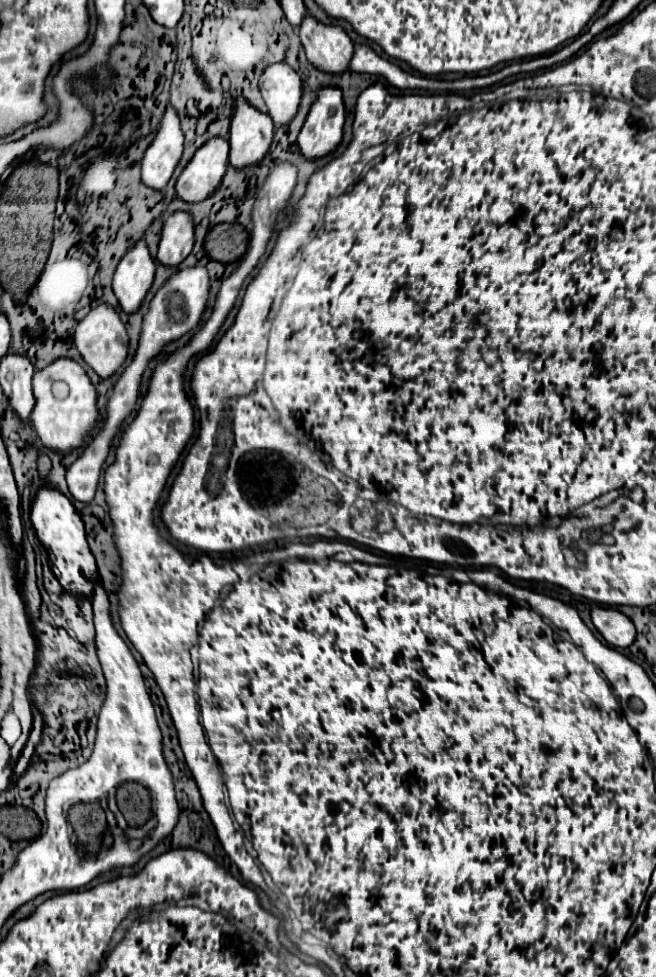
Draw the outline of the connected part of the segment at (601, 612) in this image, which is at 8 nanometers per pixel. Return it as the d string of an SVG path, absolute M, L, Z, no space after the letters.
M596 606L592 610L592 622L610 646L626 648L636 638L636 628L634 628L632 620L618 610Z

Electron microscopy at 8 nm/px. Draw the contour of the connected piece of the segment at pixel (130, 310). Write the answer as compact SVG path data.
M140 240L122 258L112 282L120 308L126 314L136 314L140 310L142 300L146 298L150 286L154 284L154 274L156 264L146 248L146 242Z

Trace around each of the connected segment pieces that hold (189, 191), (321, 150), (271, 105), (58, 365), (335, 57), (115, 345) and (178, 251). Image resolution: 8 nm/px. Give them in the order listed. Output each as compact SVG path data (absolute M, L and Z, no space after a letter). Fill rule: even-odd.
M224 138L208 140L184 168L176 182L178 198L184 202L202 202L210 198L222 184L228 168L228 142Z
M322 88L298 136L300 154L306 160L318 160L332 154L344 136L344 104L338 88Z
M272 64L260 78L260 92L276 126L288 126L302 100L302 80L288 64Z
M68 358L56 360L56 362L48 364L44 370L34 374L32 386L34 386L36 406L34 406L30 418L32 418L34 430L40 438L40 442L58 454L68 454L72 450L78 450L84 444L84 438L90 434L90 430L98 422L98 406L96 406L98 394L96 394L96 388L92 386L90 378L86 376L84 368ZM56 382L64 382L68 386L66 396L54 394Z
M306 16L298 28L306 58L326 74L344 74L350 70L354 44L340 26L324 26Z
M106 304L92 308L92 312L78 324L74 342L76 342L76 348L80 350L84 362L104 380L112 378L120 370L124 360L128 358L128 332L126 332L120 316L116 314L116 310Z
M174 212L166 218L156 260L166 268L176 268L186 260L194 246L194 226L186 212Z

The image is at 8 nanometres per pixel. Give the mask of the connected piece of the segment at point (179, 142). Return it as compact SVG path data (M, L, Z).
M172 106L166 108L154 142L142 158L142 182L154 190L164 192L174 168L178 166L184 150L184 134L180 130L178 114Z

